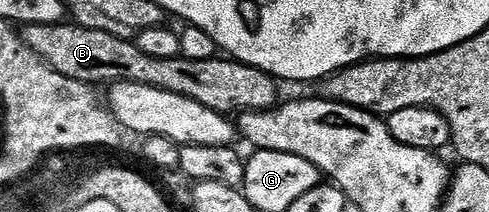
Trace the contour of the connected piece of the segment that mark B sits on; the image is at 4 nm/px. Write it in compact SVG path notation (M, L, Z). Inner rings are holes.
M73 22L61 24L27 24L24 28L26 45L41 58L46 65L61 76L78 80L81 84L95 86L103 84L121 84L132 82L140 86L152 86L192 98L208 110L223 114L241 114L244 112L267 112L279 103L279 81L239 60L215 58L204 62L176 58L152 58L144 54L134 40L125 40L116 34L104 34L104 30L88 30Z

